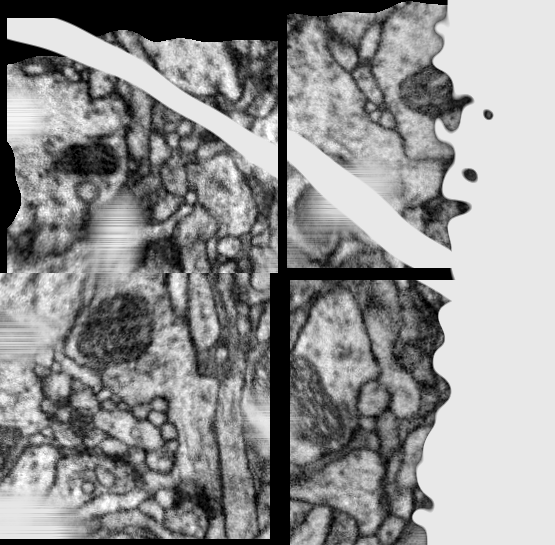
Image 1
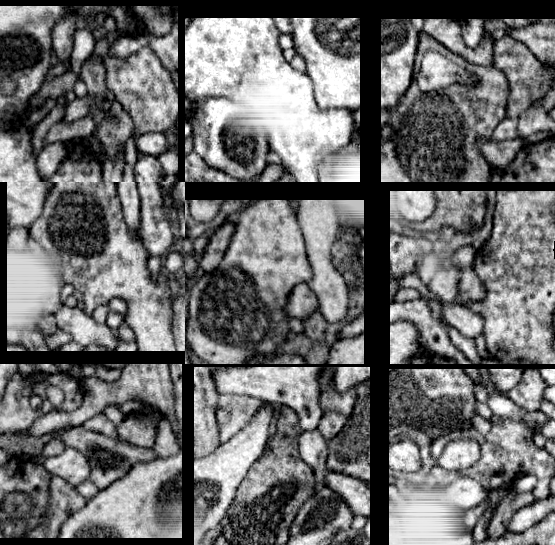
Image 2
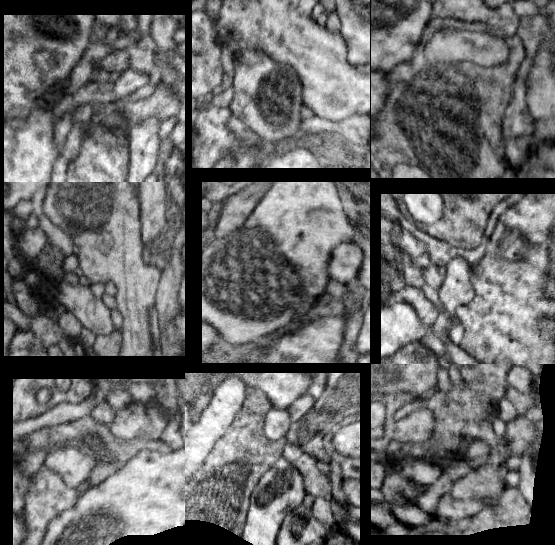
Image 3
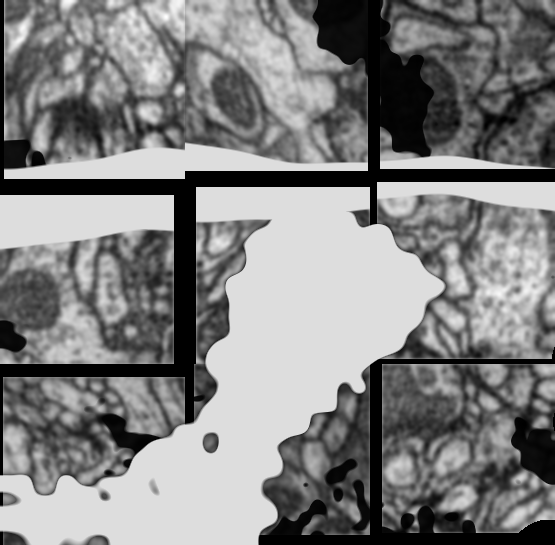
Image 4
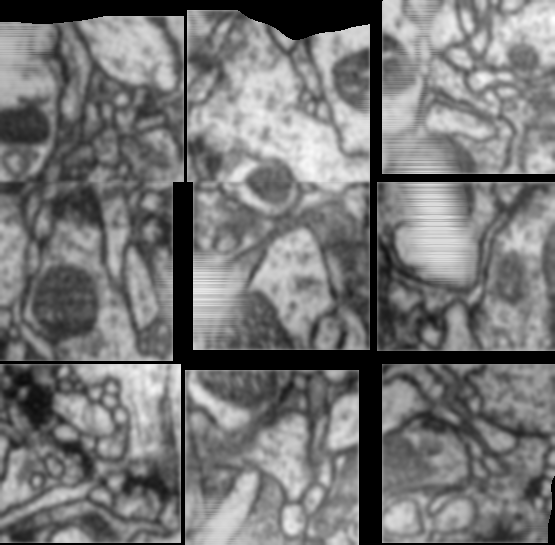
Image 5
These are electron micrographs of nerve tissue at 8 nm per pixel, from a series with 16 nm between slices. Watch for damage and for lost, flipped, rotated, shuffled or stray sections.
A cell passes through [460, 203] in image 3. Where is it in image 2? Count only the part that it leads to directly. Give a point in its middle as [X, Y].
[432, 152]

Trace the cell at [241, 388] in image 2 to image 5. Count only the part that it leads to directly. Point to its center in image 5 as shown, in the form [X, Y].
[281, 448]

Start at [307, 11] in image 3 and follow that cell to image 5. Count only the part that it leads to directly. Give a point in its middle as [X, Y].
[256, 107]

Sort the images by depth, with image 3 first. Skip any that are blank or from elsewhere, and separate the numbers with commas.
3, 5, 1, 4, 2

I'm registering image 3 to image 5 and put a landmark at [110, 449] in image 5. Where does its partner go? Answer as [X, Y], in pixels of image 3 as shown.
[107, 347]

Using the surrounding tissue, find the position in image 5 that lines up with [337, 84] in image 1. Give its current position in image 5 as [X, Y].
[276, 71]

